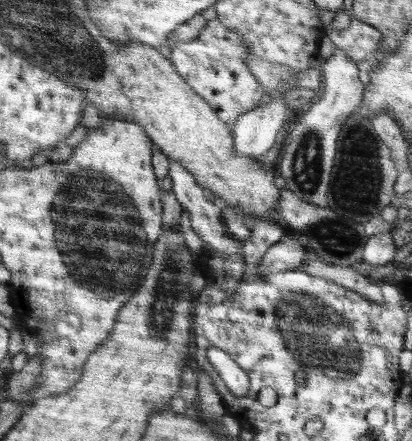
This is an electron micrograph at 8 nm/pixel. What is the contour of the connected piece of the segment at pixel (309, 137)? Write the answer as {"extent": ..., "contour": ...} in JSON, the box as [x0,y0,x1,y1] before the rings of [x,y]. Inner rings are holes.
{"extent":[279,49,365,207],"contour":[[[336,49],[331,57],[324,59],[319,94],[302,110],[288,133],[279,173],[287,182],[287,189],[307,203],[327,207],[327,187],[339,131],[345,119],[356,111],[363,99],[365,85],[359,80],[358,71],[356,62],[347,58],[342,49]]]}

